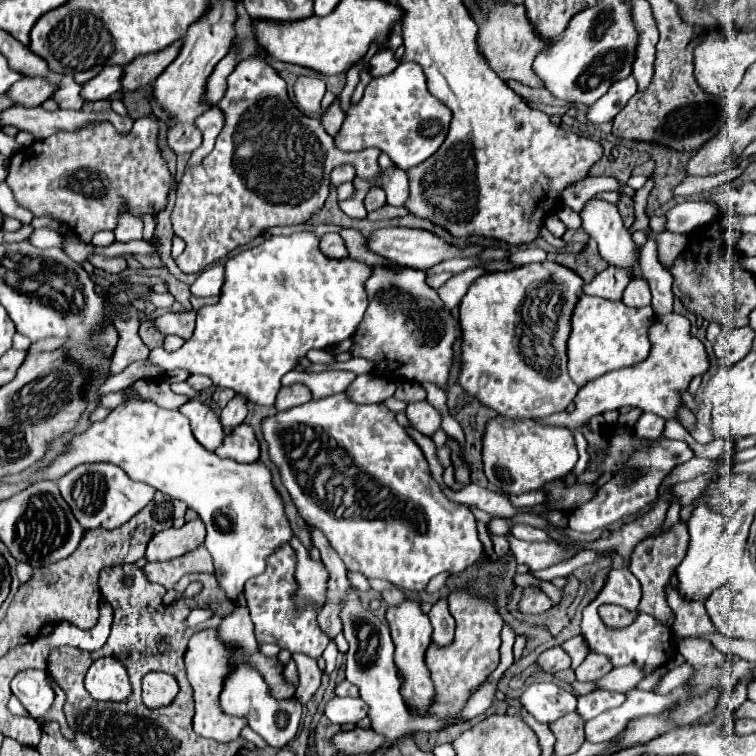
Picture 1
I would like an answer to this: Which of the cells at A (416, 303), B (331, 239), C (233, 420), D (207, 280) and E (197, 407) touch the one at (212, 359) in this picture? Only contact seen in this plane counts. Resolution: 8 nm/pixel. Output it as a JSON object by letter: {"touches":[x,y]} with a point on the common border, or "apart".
{"A":{"touches":[366,299]},"B":{"touches":[327,256]},"C":{"touches":[243,394]},"D":{"touches":[224,279]},"E":"apart"}

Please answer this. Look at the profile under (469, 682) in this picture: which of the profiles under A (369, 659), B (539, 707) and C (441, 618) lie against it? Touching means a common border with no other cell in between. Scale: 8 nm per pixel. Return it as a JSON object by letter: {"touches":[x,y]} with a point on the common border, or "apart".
{"A":{"touches":[438,716]},"B":"apart","C":{"touches":[454,630]}}

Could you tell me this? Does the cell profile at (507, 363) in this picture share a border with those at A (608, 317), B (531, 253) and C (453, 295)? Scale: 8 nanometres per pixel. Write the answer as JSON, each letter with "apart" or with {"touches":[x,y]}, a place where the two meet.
{"A":{"touches":[566,344]},"B":{"touches":[532,262]},"C":{"touches":[469,286]}}

